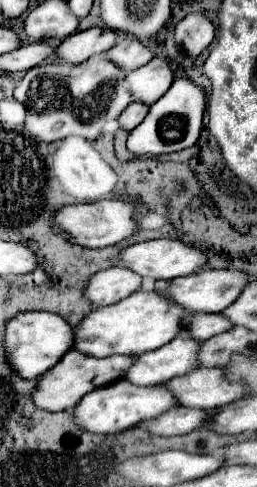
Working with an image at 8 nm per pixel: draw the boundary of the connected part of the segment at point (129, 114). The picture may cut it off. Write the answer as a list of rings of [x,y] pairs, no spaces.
[[[132,102],[128,104],[128,108],[118,116],[118,122],[120,122],[120,128],[130,132],[134,130],[148,114],[148,106],[146,104],[140,104],[140,102]]]

